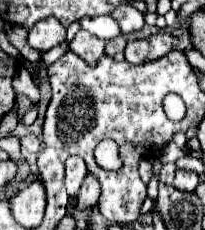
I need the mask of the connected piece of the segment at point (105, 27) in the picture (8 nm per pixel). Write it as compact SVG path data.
M89 16L89 18L81 18L79 24L83 30L87 30L93 36L103 38L103 40L111 40L111 38L117 38L121 34L113 16L93 16L93 18Z

